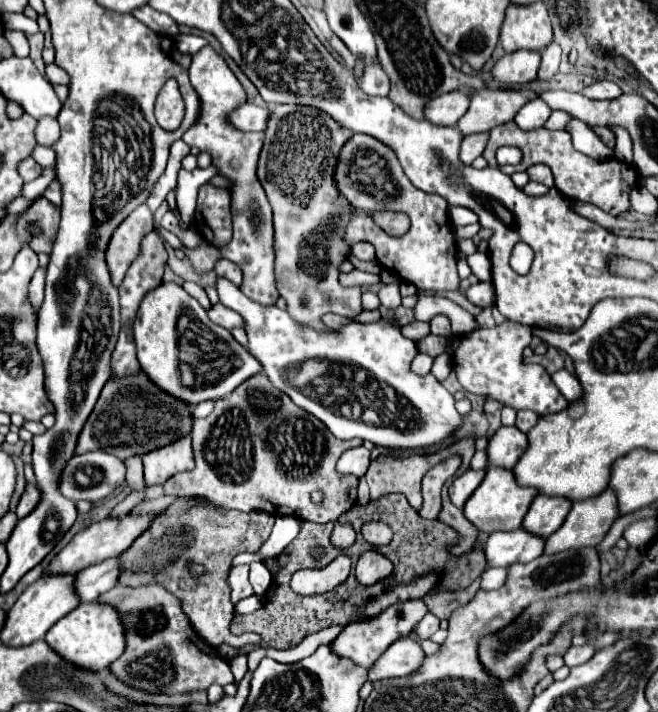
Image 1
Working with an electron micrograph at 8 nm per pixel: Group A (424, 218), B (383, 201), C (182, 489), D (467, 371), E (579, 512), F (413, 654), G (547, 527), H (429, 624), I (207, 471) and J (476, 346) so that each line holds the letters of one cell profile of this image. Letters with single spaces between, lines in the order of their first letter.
A B
C I
D J
E
F
G
H

